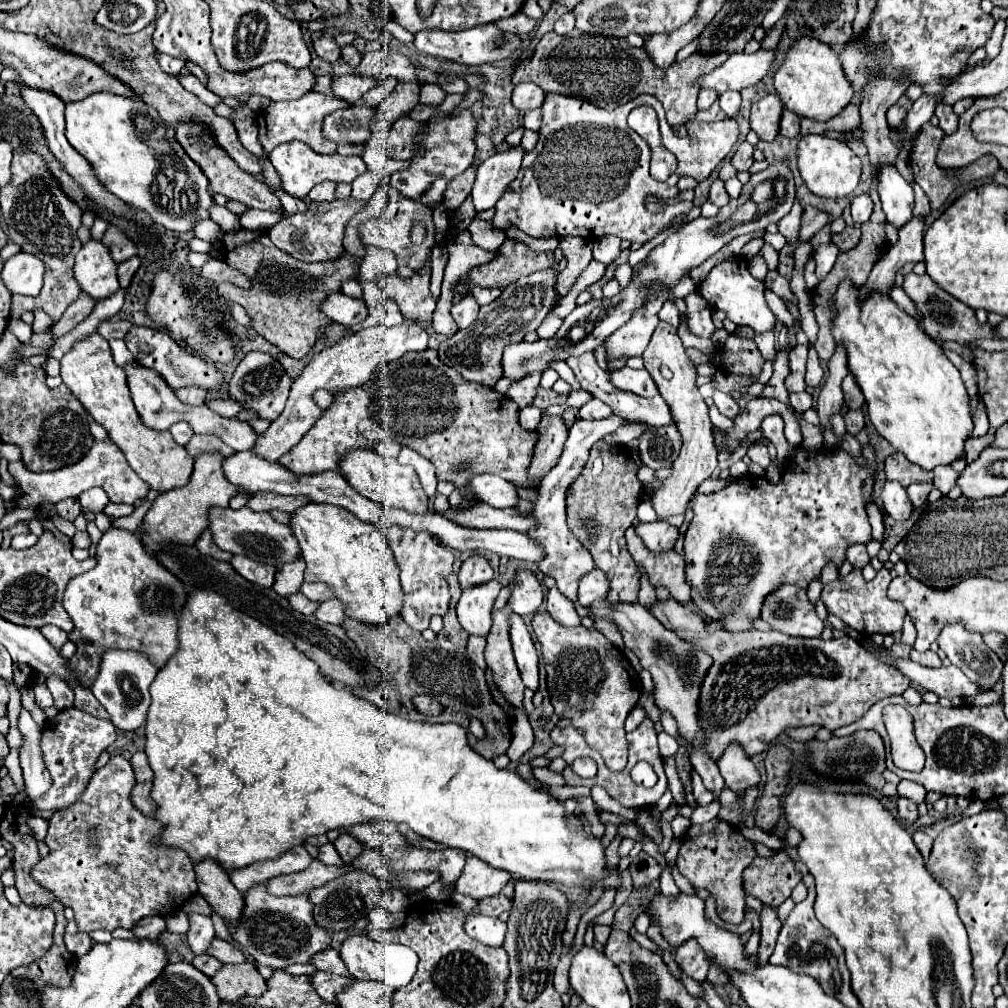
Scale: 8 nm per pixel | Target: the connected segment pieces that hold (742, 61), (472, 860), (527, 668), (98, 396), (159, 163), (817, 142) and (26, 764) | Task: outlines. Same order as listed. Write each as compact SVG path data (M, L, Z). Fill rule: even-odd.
M760 48L754 54L732 54L722 66L718 66L712 74L702 78L704 88L714 88L718 94L726 90L744 90L758 84L774 64L776 48L764 50Z
M468 856L462 876L456 882L456 890L460 894L468 894L480 900L480 898L498 894L510 882L510 878L512 876L508 872L496 870L476 856Z
M518 614L510 616L510 624L512 624L510 638L512 638L514 656L516 656L516 664L520 668L522 680L526 688L530 688L532 692L538 692L538 652L534 648L530 632Z
M92 334L78 342L60 360L60 378L94 418L94 422L98 422L108 432L110 440L124 452L132 470L144 482L148 482L152 490L168 492L172 488L184 486L190 480L194 468L192 456L188 456L188 452L174 442L168 430L152 430L140 422L140 416L130 398L126 374L120 366L116 366L108 340L100 338L100 334Z
M98 92L80 102L72 102L66 106L66 138L72 148L90 162L96 178L106 186L108 192L118 196L122 202L144 210L156 224L172 232L188 232L194 230L198 220L210 218L208 210L216 202L210 194L208 178L200 166L196 166L196 162L184 154L184 148L174 138L174 130L170 130L170 126L146 102L108 92Z
M820 134L804 136L798 144L798 168L808 190L822 198L844 198L852 194L860 182L860 158L842 142Z
M22 708L18 716L18 730L24 740L20 746L22 776L24 776L28 798L34 800L52 786L52 776L48 774L48 768L44 766L44 758L40 754L42 726L38 726L32 720L32 714L26 708Z

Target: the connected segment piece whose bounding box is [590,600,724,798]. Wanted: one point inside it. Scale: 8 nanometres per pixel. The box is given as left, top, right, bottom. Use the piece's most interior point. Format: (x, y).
(677, 667)

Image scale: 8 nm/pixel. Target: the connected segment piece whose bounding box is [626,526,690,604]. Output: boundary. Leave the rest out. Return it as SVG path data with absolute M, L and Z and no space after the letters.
M634 526L626 530L626 542L628 542L628 552L638 564L646 568L654 586L656 584L666 586L672 598L676 598L680 604L690 602L690 588L684 578L684 556L682 554L676 554L674 550L668 550L664 554L654 554L646 550Z

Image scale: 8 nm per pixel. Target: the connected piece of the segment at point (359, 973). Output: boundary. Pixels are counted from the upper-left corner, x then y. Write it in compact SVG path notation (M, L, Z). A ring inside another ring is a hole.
M356 934L356 936L350 936L348 940L344 940L342 950L340 950L340 958L344 960L352 978L356 978L356 980L378 980L378 982L392 986L392 990L404 988L412 980L412 976L416 974L416 964L418 964L414 950L410 950L408 946L380 944L380 942L370 940L366 934Z

